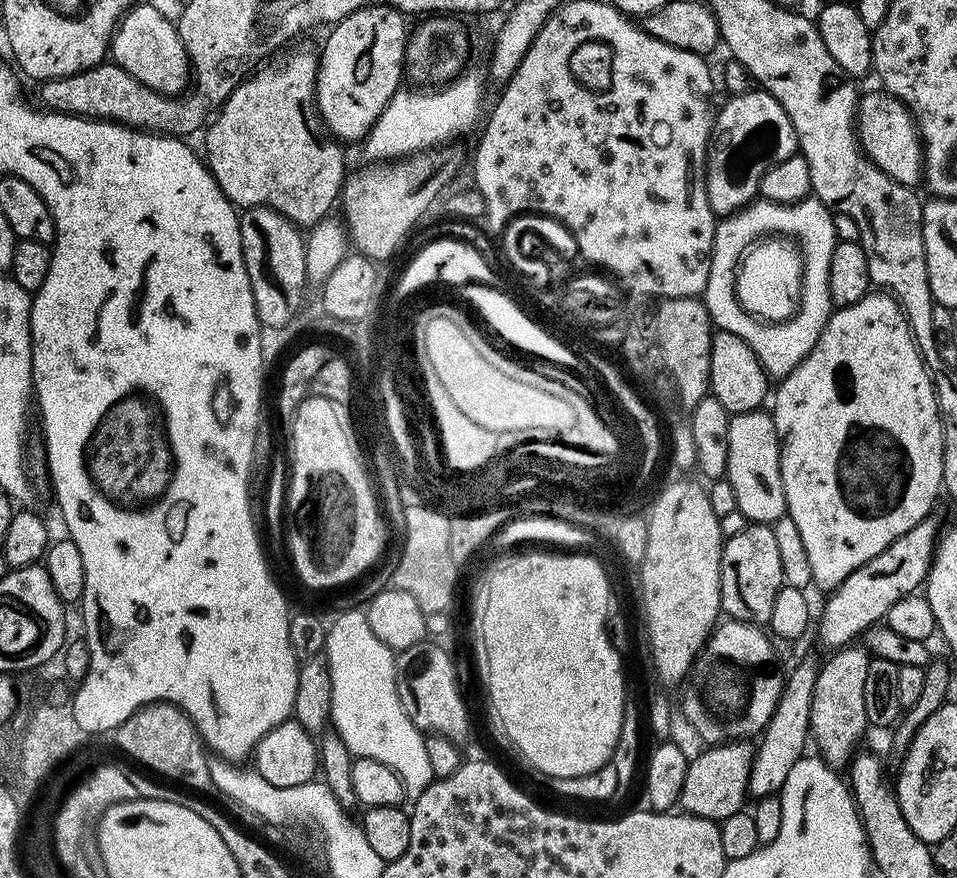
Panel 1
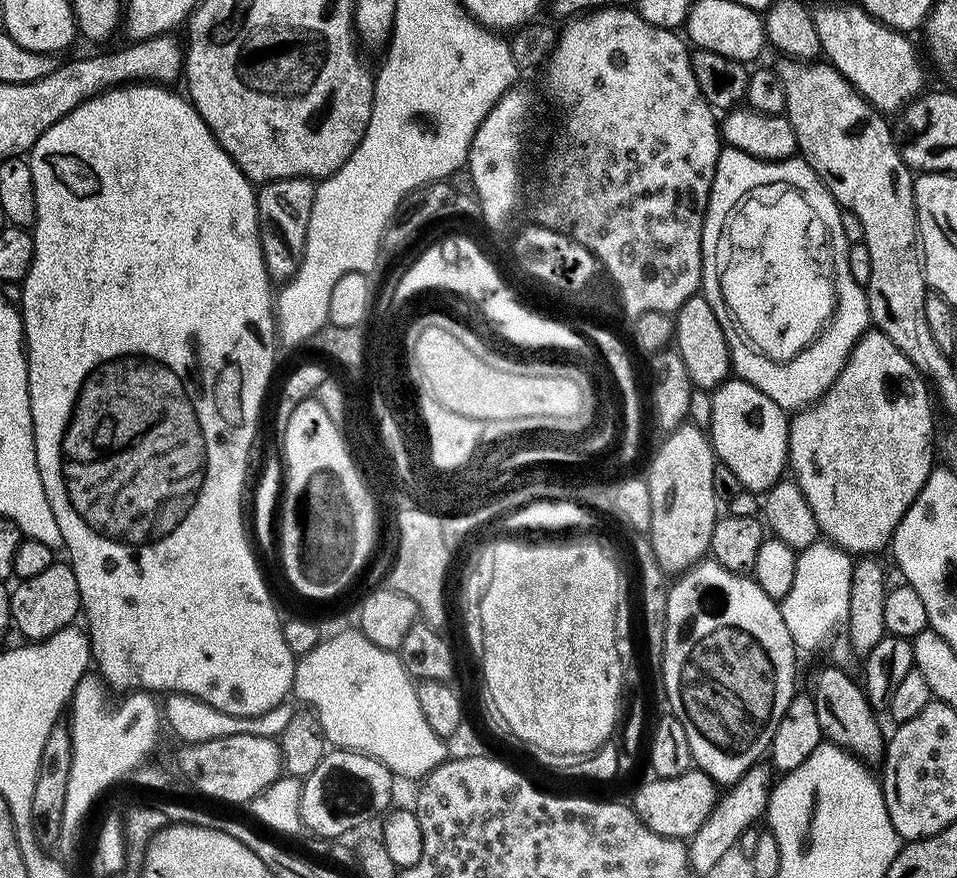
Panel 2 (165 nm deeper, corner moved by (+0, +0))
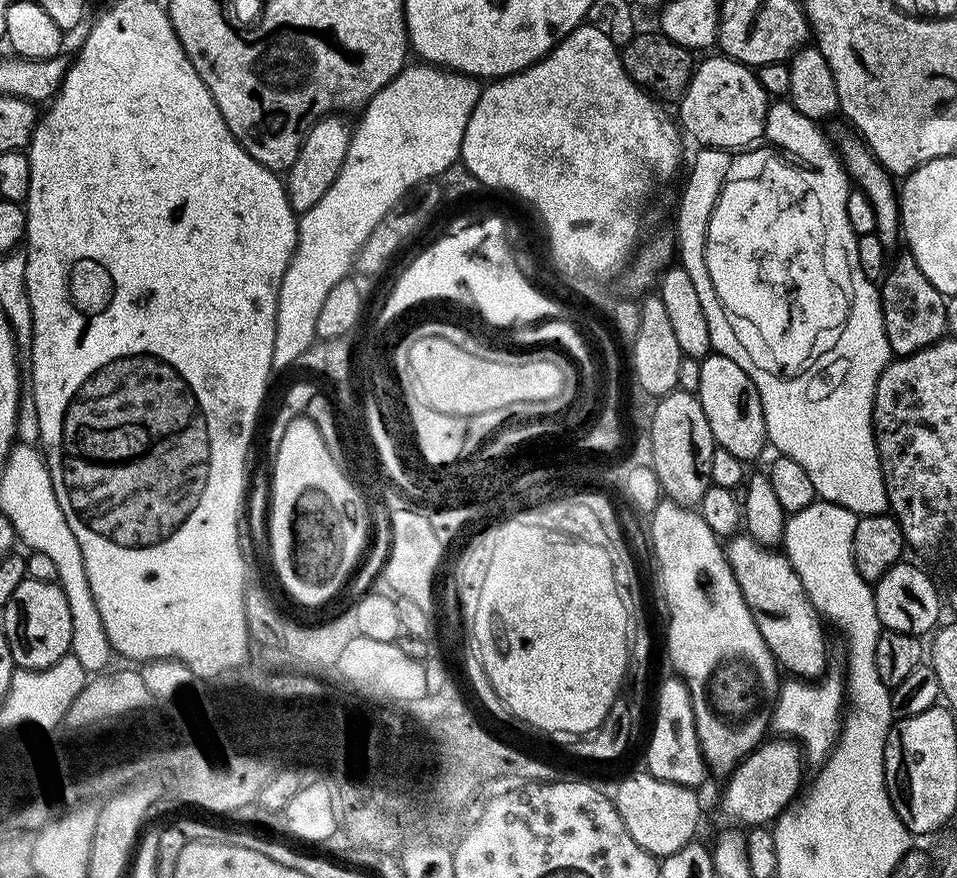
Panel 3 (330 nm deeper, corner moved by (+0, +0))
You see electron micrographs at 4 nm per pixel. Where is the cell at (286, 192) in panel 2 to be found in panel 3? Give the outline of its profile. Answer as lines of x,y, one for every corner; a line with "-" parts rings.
329,114
320,117
315,124
307,129
302,146
298,150
298,158
286,169
286,187
288,201
292,211
297,214
309,212
326,194
326,190
338,178
342,170
342,162
346,162
346,150
352,141
353,129
343,115

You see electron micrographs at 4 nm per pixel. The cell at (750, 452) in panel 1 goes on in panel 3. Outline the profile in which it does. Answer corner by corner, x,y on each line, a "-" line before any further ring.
709,354
700,360
701,378
695,396
700,399
706,422
710,422
710,434
718,448
730,450
734,458
751,462
766,448
768,439
766,422
762,414
762,398
754,382
742,370
742,366
730,362
730,358
719,354

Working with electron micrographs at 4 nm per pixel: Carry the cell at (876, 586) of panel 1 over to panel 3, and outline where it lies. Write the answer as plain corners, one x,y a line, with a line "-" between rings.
768,738
727,777
720,812
732,826
768,826
797,799
806,761
794,740

